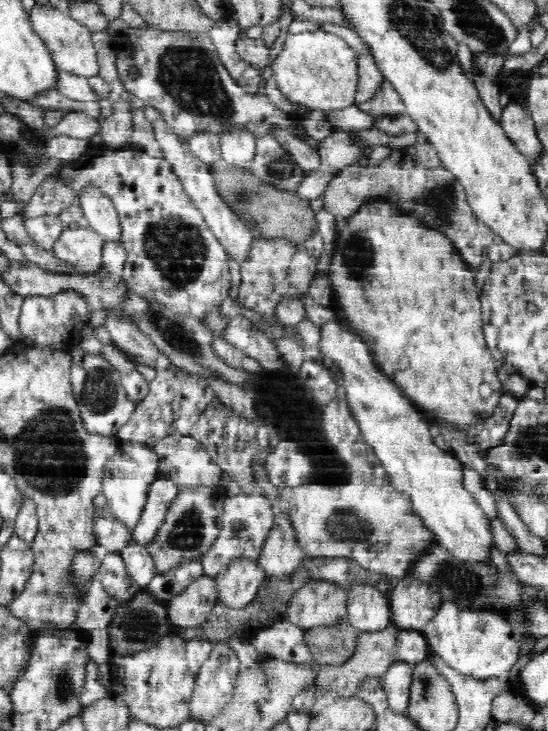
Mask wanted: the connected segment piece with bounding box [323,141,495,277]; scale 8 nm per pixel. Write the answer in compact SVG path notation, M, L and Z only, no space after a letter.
M428 141L392 151L375 167L360 164L343 170L327 186L323 198L324 210L335 215L339 232L348 230L349 220L358 216L368 204L388 204L397 208L401 216L416 220L423 228L446 236L474 277L478 276L482 262L488 260L494 246L495 233L476 217L468 203L465 188L442 164L437 150Z

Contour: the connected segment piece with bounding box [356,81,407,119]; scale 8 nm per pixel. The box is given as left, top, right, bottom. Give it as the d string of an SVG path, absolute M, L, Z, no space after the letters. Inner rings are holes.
M385 81L383 87L367 102L356 105L358 111L374 117L398 118L407 114L405 104L394 87Z

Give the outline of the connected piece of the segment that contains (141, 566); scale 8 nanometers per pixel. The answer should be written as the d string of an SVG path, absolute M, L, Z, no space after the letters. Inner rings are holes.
M132 538L126 542L124 548L119 550L119 553L134 582L145 589L149 582L157 575L154 561L146 545L140 544Z

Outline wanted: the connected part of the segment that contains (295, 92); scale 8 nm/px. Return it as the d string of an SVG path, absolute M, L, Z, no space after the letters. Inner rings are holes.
M322 29L288 34L273 64L273 77L283 94L308 110L334 114L355 105L359 81L359 55L340 36Z

